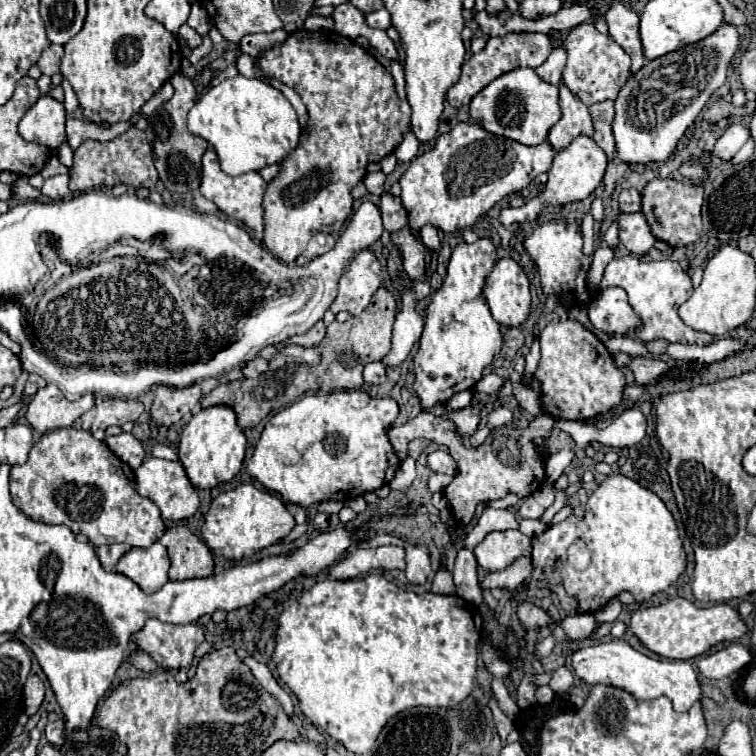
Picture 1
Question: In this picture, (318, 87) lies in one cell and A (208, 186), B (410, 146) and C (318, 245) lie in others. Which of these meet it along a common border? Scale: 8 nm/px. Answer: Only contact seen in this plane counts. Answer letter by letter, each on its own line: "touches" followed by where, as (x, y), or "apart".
A: touches (263, 211)
B: touches (400, 139)
C: touches (309, 240)

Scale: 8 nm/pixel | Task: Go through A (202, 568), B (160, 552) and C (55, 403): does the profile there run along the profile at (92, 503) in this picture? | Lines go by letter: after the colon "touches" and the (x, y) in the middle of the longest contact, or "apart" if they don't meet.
A: touches (163, 534)
B: touches (147, 546)
C: touches (57, 428)

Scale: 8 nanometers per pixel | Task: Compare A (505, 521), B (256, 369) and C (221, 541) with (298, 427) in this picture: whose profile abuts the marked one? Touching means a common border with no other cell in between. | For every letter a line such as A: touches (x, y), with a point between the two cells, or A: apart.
A: apart
B: apart
C: touches (277, 495)

